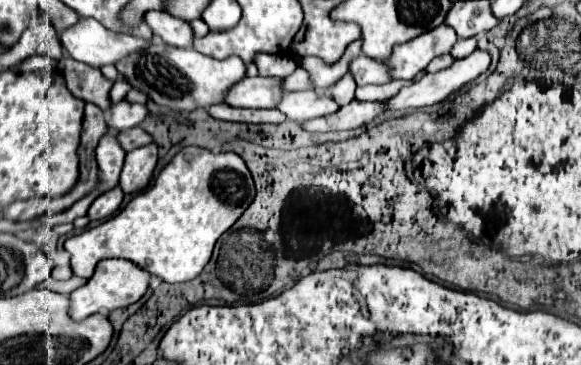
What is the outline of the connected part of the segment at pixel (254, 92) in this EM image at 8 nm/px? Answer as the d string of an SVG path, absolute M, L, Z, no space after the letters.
M245 77L235 83L225 97L225 103L245 109L267 109L275 107L283 95L281 77Z

